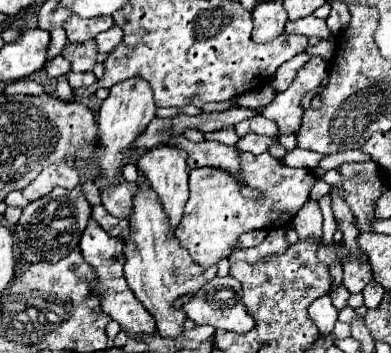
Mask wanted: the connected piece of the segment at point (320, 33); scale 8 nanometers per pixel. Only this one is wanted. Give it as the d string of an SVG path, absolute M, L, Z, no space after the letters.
M306 16L294 22L286 24L286 32L288 34L304 34L304 36L316 36L318 40L326 40L330 36L330 30L326 26L324 20L316 18L316 16Z

